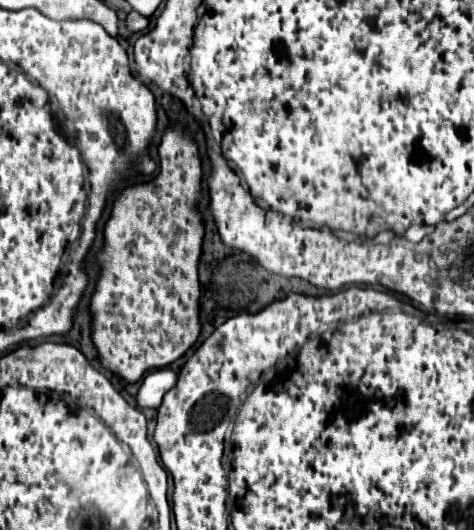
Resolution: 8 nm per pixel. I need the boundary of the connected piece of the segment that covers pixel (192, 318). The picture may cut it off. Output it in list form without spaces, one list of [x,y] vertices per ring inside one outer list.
[[[168,129],[162,137],[158,155],[160,173],[156,175],[156,179],[122,191],[112,207],[112,215],[104,225],[106,245],[98,257],[102,265],[102,277],[92,297],[92,339],[98,347],[100,361],[104,367],[108,367],[112,373],[120,375],[128,383],[138,381],[150,367],[166,367],[182,357],[200,333],[198,259],[202,249],[204,225],[200,213],[196,211],[202,179],[198,145],[186,131]]]

